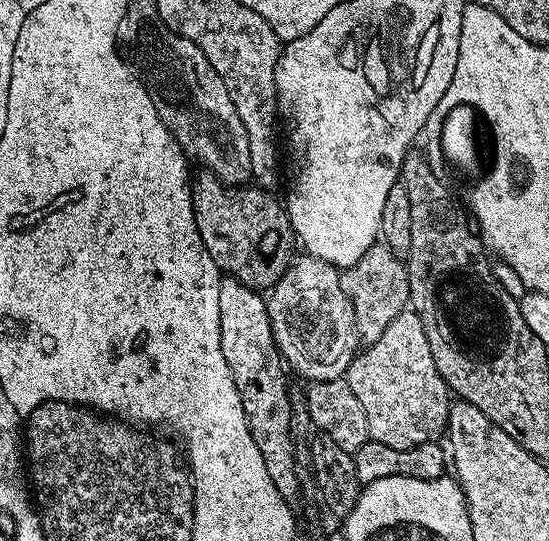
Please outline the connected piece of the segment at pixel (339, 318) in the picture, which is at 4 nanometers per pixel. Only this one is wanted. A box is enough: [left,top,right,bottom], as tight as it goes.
[267,256,359,383]

